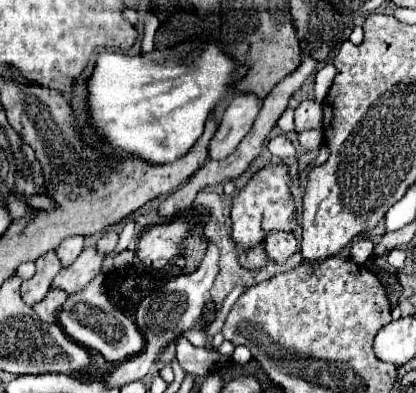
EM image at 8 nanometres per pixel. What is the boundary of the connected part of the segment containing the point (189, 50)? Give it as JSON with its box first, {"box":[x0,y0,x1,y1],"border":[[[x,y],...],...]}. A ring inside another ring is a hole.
{"box":[89,41,245,163],"border":[[[185,41],[167,51],[153,51],[149,55],[127,53],[99,53],[95,71],[89,79],[89,115],[97,133],[119,151],[139,155],[149,163],[171,163],[183,157],[193,143],[201,137],[207,115],[225,97],[235,79],[241,79],[245,71],[233,67],[229,59],[215,43]]]}

